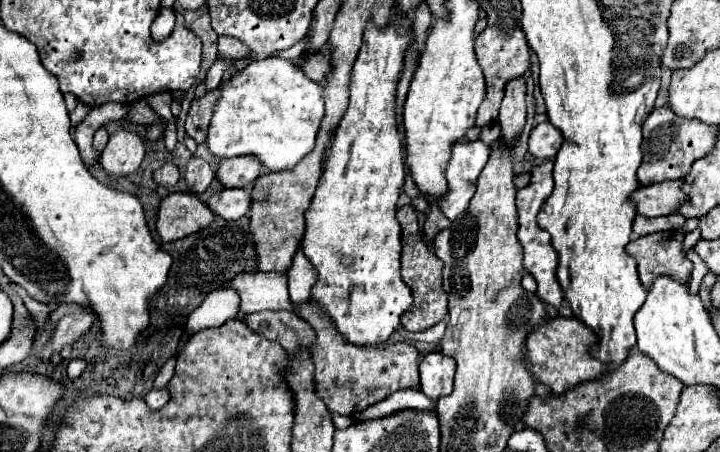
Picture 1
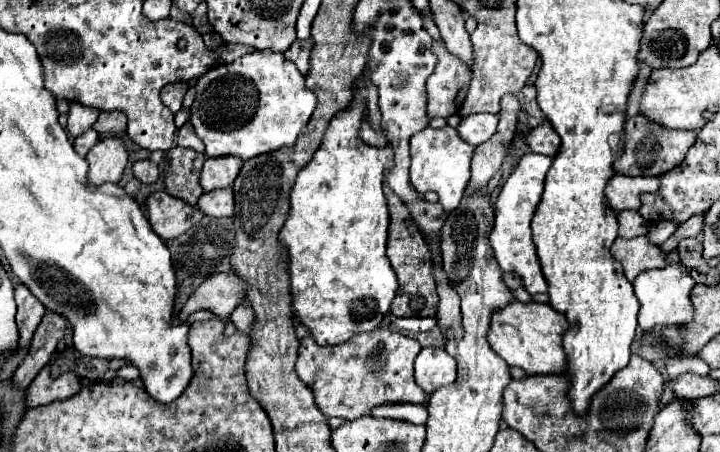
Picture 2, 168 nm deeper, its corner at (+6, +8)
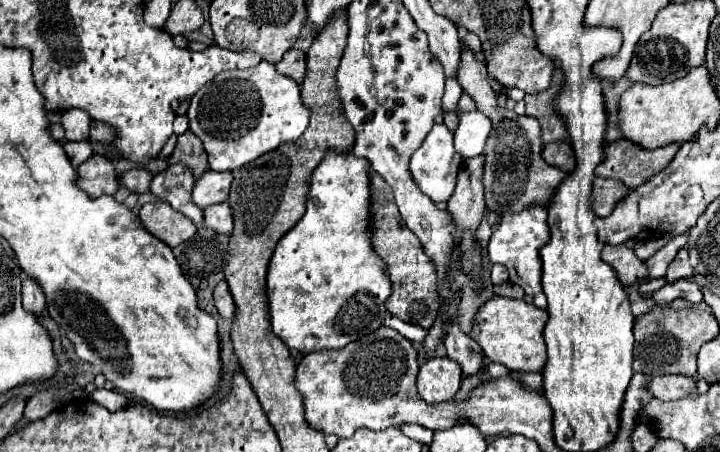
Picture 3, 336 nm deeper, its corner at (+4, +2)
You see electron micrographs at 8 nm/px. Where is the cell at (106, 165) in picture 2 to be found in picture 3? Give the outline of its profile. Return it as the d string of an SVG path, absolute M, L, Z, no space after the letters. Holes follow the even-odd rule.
M94 155L88 161L84 161L78 169L78 179L76 185L90 193L90 197L100 197L100 195L114 195L118 189L118 177L114 171L114 165L110 159Z

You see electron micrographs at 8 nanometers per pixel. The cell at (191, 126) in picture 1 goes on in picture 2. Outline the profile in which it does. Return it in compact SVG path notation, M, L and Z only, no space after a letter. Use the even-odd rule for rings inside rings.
M186 121L180 131L178 131L178 137L176 137L176 143L180 147L188 147L188 149L194 149L194 151L202 151L202 141L198 139L198 135L194 135L194 127L190 127L190 121Z

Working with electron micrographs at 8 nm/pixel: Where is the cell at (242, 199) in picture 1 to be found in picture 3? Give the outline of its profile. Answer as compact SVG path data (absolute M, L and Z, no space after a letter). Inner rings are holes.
M216 203L204 209L204 225L208 229L214 229L216 233L224 233L230 235L232 233L232 211L230 205L224 203Z

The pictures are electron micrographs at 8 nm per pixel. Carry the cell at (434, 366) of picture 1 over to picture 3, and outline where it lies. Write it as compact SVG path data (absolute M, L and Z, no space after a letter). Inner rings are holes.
M430 357L418 369L418 393L426 403L452 401L462 385L462 367L448 357Z

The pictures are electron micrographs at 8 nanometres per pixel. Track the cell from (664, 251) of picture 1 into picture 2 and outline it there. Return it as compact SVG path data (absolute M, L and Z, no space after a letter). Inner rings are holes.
M640 235L634 239L618 237L610 251L624 265L628 281L634 281L642 271L668 265L668 255L658 245L652 245L648 241L648 235Z

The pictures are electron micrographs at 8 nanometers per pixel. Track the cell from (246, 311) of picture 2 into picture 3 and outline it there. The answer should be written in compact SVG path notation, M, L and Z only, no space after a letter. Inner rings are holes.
M220 281L216 287L214 287L214 303L216 303L216 309L220 311L222 317L228 317L232 319L234 317L234 301L230 297L230 291L228 291L228 285L226 281Z

